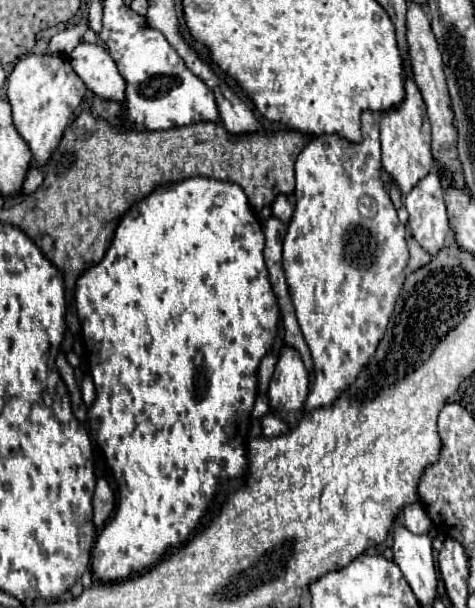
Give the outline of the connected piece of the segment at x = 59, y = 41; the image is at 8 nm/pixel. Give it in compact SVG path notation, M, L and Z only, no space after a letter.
M77 24L77 26L71 26L71 28L65 28L63 32L55 34L49 42L49 52L51 54L57 54L57 56L69 56L71 50L81 42L83 34L87 32L87 24Z

